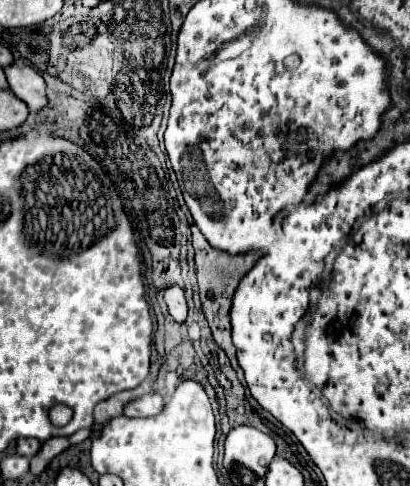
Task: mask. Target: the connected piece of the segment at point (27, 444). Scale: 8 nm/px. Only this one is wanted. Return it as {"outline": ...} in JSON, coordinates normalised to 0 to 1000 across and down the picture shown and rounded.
{"outline":[[[54,901],[54,905],[44,905],[39,930],[44,930],[49,938],[78,942],[78,938],[98,926],[98,918],[102,918],[102,909],[98,909],[98,905],[88,905],[88,901]]]}

